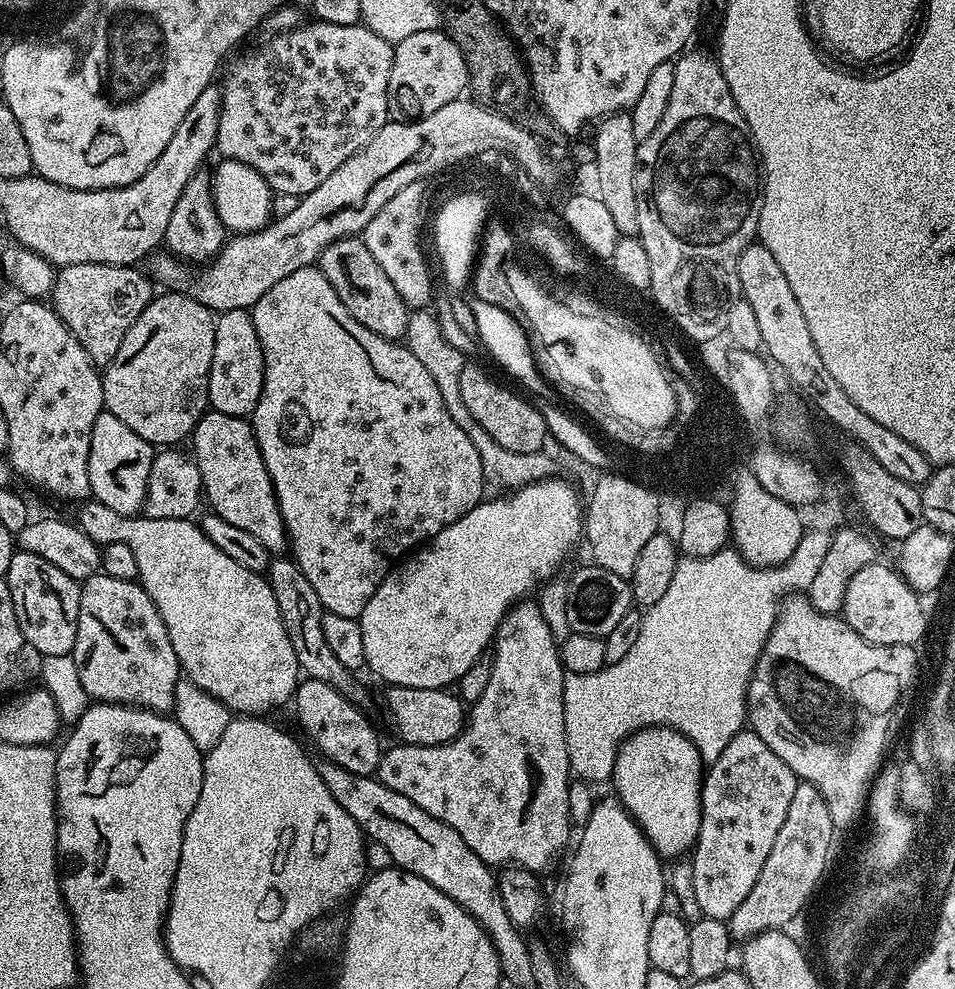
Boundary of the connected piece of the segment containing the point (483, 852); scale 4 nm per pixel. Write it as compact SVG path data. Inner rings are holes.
M521 602L515 604L513 608L502 618L500 629L497 630L494 637L494 651L491 653L492 669L490 670L490 682L486 686L486 690L482 694L480 701L471 705L470 711L466 716L466 723L463 732L459 732L450 742L445 744L435 744L434 746L421 746L420 744L405 744L396 742L393 748L385 747L380 753L380 765L377 766L374 776L381 784L386 785L390 790L394 790L398 794L402 794L406 798L410 798L410 802L414 802L414 806L422 806L422 810L426 810L426 814L430 814L434 818L438 818L438 822L446 822L446 826L450 826L454 830L458 830L458 835L462 838L462 842L466 842L466 846L470 846L470 850L474 850L474 854L478 854L478 858L482 858L482 862L489 866L515 866L517 868L525 868L537 874L544 874L544 871L559 858L564 852L564 847L568 844L568 835L574 831L574 825L570 818L570 798L568 797L568 786L570 783L570 769L568 767L568 751L566 750L566 718L564 717L564 664L560 660L560 649L558 647L557 637L552 637L552 628L548 625L548 620L544 617L544 612L536 604L528 604L532 602Z

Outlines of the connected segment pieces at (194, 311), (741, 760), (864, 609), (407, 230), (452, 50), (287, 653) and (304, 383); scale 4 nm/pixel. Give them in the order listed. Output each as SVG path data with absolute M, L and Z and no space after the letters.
M171 290L153 295L146 310L126 330L118 354L103 369L106 411L153 446L176 446L179 440L187 441L210 408L208 375L215 337L216 316L202 302Z
M751 730L734 734L734 738L726 742L726 750L722 750L705 771L704 782L700 785L698 838L690 853L694 895L698 897L703 915L726 922L734 910L742 906L754 882L758 882L758 874L762 874L762 866L774 846L774 838L778 838L778 830L782 830L782 822L786 822L786 810L790 810L797 783L794 770L790 770L790 766L786 766L786 762L782 762L782 758Z
M880 563L862 566L862 570L850 578L842 619L871 644L881 644L887 648L899 644L919 645L919 640L928 632L928 616L920 601L923 599L901 578L893 565L891 568Z
M415 182L408 186L402 186L402 190L394 194L392 198L370 219L369 224L362 231L362 239L366 250L374 254L374 262L382 266L386 278L390 278L394 290L402 294L402 302L406 302L409 309L424 310L429 307L433 299L434 272L428 269L428 260L420 249L420 227L424 224L424 184Z
M447 31L410 34L402 43L395 45L390 66L388 103L401 112L409 121L432 115L447 103L461 99L468 88L468 71L462 58L462 50L447 34Z
M89 499L79 505L80 513L74 516L75 523L90 537L99 537L99 532L109 541L125 543L137 562L138 582L150 594L162 622L166 622L166 634L170 634L170 646L178 654L181 673L200 687L206 694L218 699L236 714L268 714L271 708L280 708L296 695L296 685L302 679L298 658L294 658L294 646L282 626L278 614L278 598L270 590L267 579L254 570L246 570L234 558L222 554L210 538L191 519L150 518L143 514L123 516L102 502Z
M319 267L294 270L294 274L282 278L282 282L275 286L270 286L270 290L266 290L262 298L258 298L250 311L264 355L264 385L258 406L252 411L250 423L276 491L278 510L288 532L291 559L296 561L302 574L306 574L310 586L314 586L325 612L359 620L362 610L366 610L366 602L370 602L374 590L378 590L380 583L388 577L401 557L431 541L433 536L446 530L446 526L458 522L458 518L474 510L485 499L482 458L478 458L474 442L466 438L466 430L462 430L462 426L458 426L458 422L450 418L442 402L442 394L438 394L438 386L434 386L434 378L430 378L426 366L422 366L422 362L418 362L418 358L414 358L414 354L403 343L382 338L374 334L374 330L366 330L366 326L362 326L362 322L358 322L358 318L354 318L354 314L346 310L335 293L334 286L320 272Z

